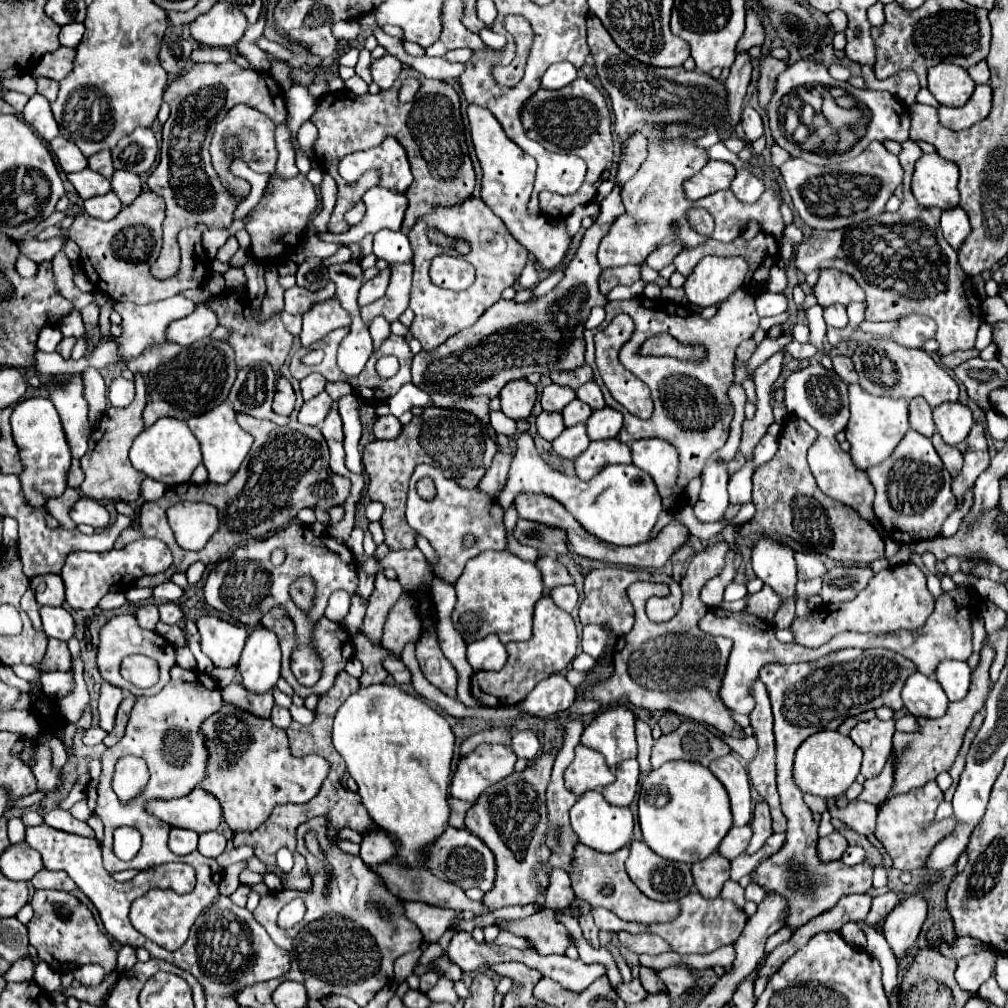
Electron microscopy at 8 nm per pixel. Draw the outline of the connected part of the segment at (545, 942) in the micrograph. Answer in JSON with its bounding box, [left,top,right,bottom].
[496,909,571,955]

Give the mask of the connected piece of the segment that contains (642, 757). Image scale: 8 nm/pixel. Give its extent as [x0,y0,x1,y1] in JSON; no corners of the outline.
[636,720,654,774]

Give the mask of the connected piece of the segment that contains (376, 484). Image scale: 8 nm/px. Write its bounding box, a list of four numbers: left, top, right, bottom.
[364,406,496,550]

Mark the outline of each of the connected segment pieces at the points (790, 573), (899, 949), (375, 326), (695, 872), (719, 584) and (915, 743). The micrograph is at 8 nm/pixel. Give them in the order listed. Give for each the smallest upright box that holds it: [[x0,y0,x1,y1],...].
[[752,536,796,628],[882,896,928,964],[370,316,390,350],[692,852,730,898],[700,552,734,608],[886,638,996,800]]

